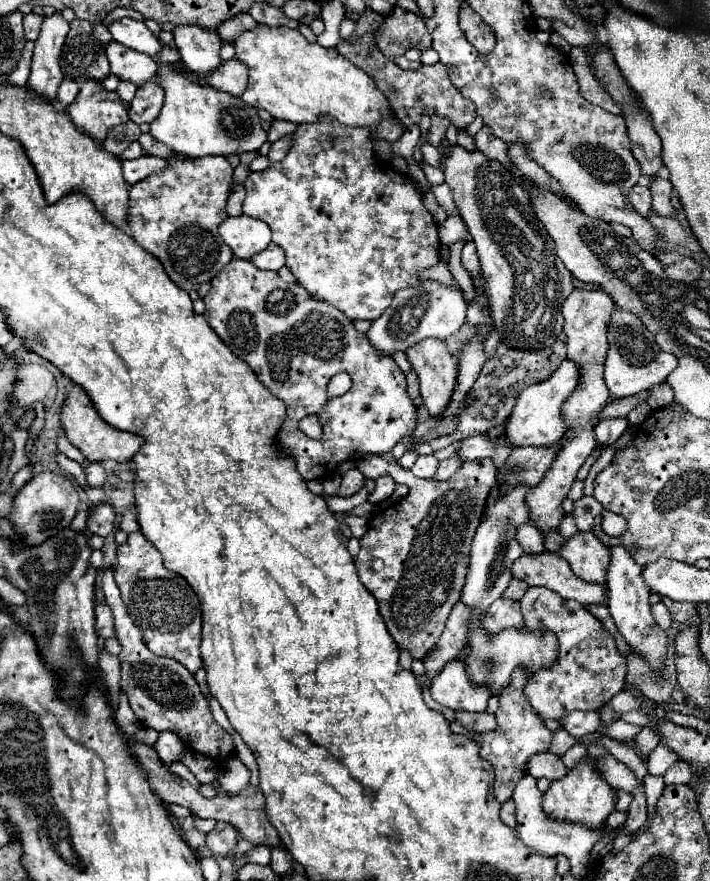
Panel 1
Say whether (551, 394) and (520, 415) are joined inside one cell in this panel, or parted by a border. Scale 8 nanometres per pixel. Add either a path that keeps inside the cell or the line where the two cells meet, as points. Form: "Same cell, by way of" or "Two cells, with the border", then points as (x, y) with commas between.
Same cell, by way of (534, 402)

